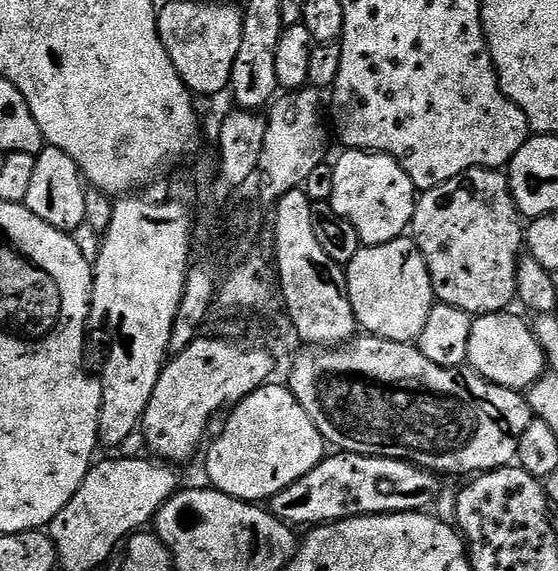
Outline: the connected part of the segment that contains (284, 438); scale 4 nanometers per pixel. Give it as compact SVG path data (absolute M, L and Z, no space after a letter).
M268 383L257 391L253 391L248 397L242 398L234 406L235 410L227 417L223 430L215 437L215 442L207 449L207 477L214 488L219 489L225 495L236 497L238 501L250 501L263 503L273 498L278 492L285 490L297 479L308 475L325 458L325 442L321 431L305 415L305 407L297 403L290 388L286 384Z

